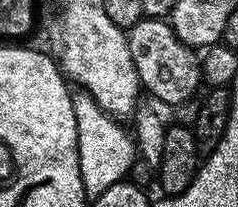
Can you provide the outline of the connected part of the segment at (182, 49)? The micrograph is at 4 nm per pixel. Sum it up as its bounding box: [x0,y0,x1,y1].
[127,17,203,108]

